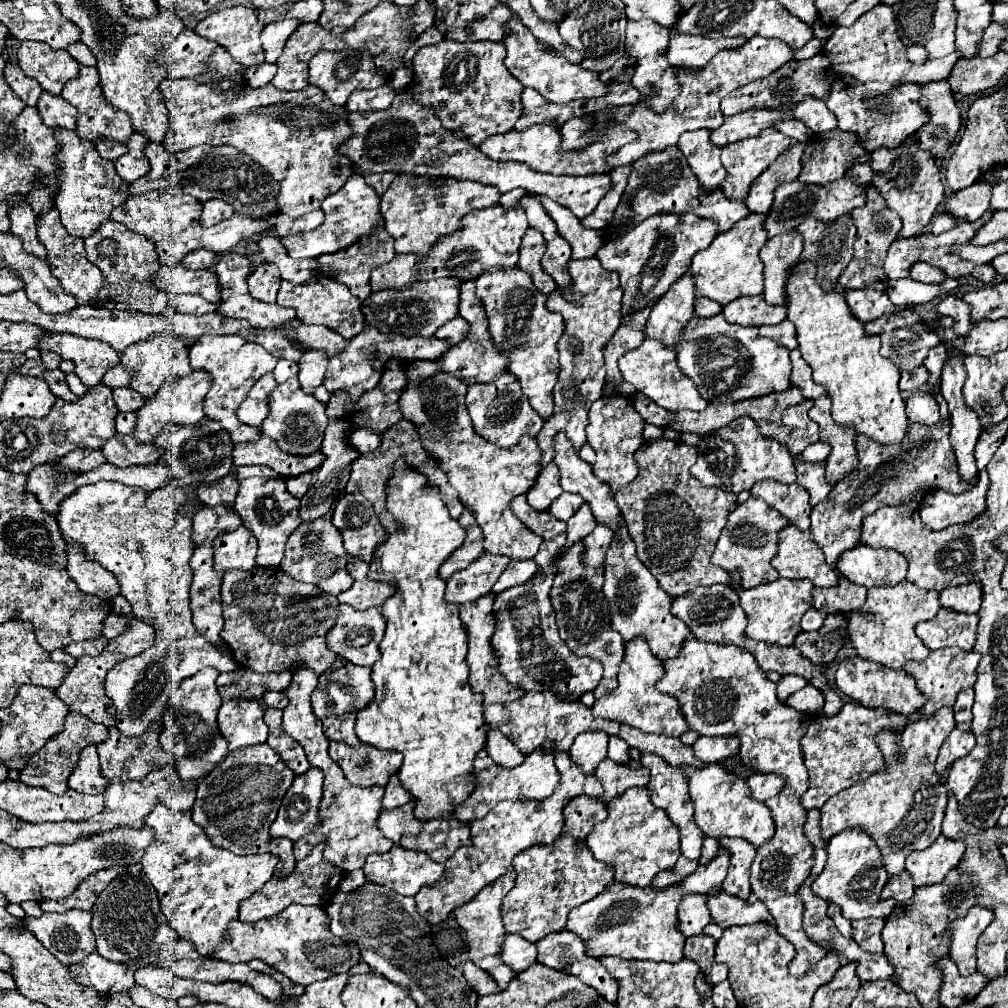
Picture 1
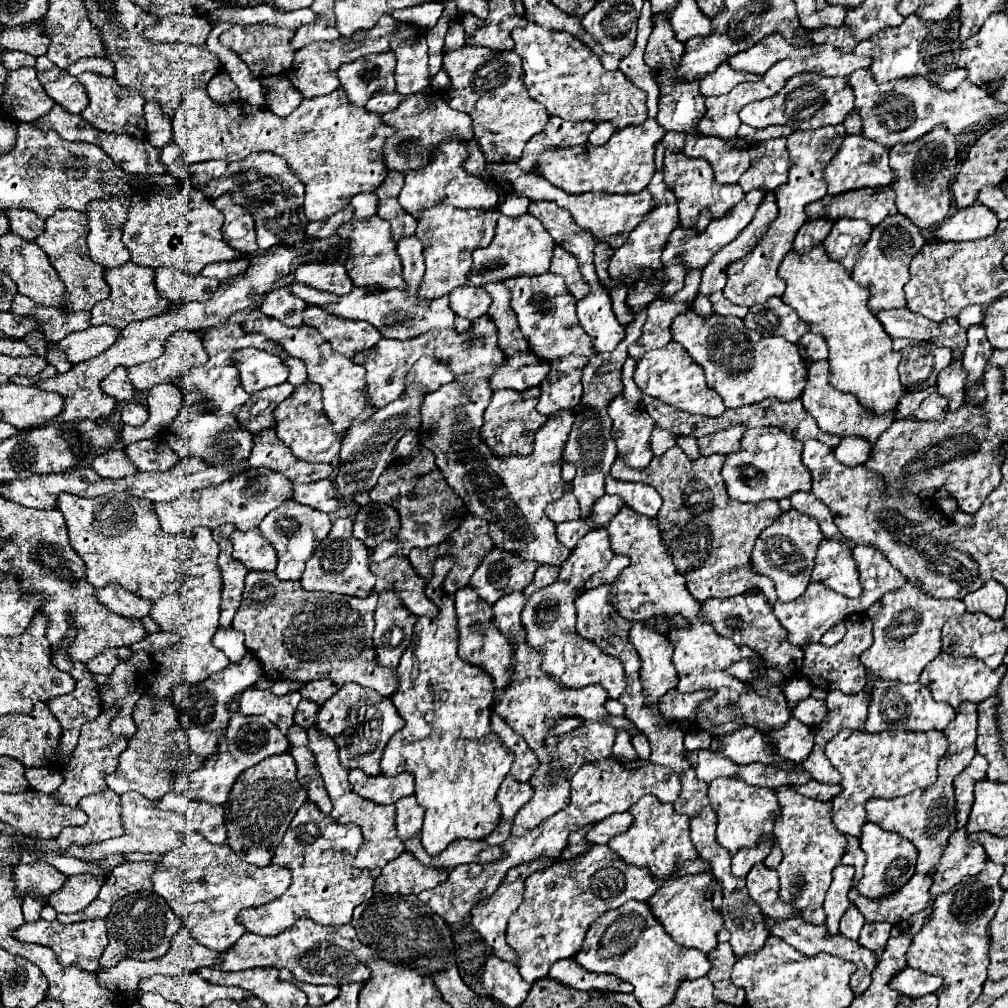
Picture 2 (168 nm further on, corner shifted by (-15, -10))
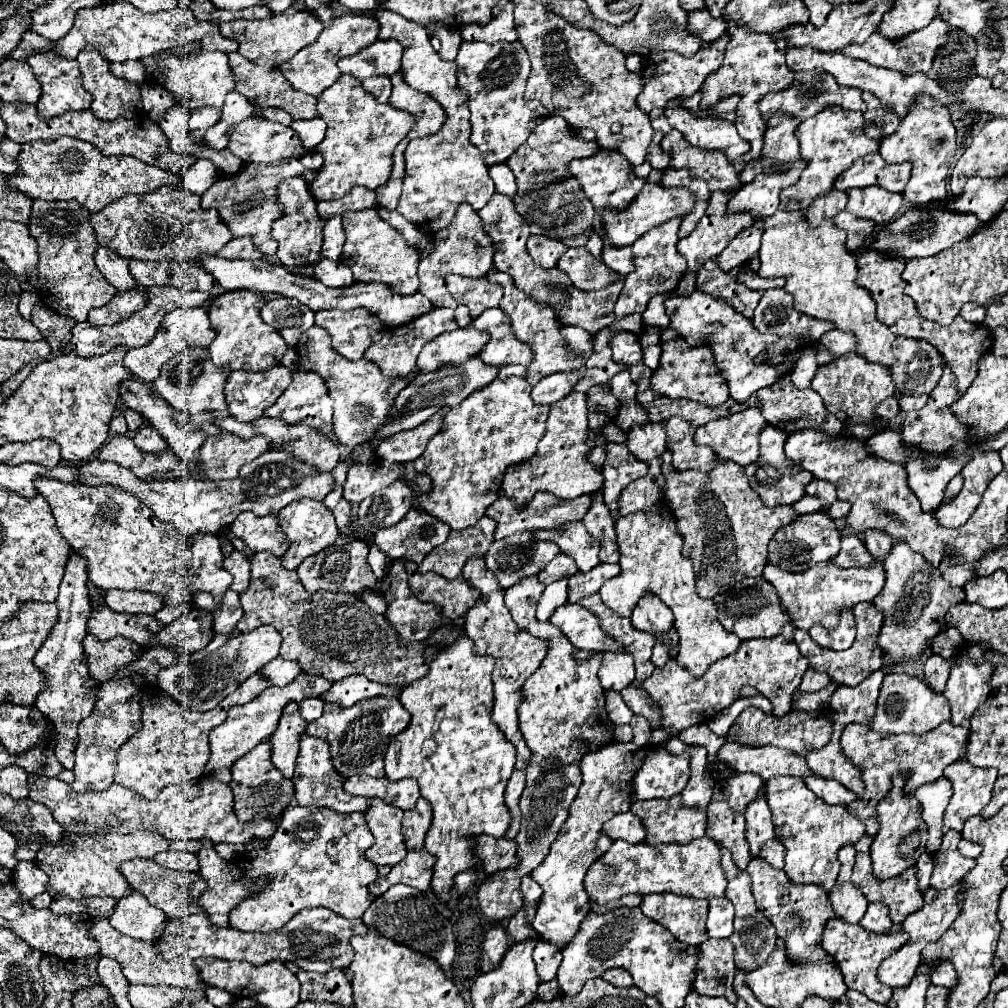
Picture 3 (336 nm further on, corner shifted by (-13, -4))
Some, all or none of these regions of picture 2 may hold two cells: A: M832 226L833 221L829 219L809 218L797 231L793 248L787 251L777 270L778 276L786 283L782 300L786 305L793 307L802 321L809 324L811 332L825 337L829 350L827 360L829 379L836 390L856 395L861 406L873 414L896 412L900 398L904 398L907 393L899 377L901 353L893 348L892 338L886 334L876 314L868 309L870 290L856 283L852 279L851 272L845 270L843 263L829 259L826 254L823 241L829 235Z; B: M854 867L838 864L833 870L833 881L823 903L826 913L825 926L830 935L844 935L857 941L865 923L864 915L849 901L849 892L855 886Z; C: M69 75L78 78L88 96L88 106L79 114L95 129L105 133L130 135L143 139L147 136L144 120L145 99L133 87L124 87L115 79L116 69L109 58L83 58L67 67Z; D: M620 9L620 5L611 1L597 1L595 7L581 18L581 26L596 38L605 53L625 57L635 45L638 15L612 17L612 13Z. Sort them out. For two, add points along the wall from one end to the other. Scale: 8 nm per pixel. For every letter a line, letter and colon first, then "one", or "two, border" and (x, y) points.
A: two, border (822, 243), (818, 243), (808, 252), (797, 252), (792, 248)
B: two, border (851, 904), (839, 918), (838, 929), (840, 932)
C: two, border (76, 77), (81, 72), (91, 71), (114, 78)
D: one

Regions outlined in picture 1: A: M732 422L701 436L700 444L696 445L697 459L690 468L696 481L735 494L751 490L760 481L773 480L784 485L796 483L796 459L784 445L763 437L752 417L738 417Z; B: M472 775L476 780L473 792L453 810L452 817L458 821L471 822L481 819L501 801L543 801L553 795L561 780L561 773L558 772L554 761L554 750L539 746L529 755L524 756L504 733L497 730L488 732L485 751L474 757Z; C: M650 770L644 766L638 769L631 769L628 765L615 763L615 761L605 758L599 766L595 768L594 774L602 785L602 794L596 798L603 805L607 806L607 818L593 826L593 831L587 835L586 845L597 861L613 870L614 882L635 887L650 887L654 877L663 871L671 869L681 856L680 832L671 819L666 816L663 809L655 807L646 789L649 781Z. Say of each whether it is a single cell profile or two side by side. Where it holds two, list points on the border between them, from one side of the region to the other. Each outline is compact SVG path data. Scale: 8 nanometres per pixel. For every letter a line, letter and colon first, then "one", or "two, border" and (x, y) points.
A: one
B: two, border (484, 751), (503, 767), (515, 766), (525, 756)
C: two, border (645, 787), (629, 787), (606, 805)

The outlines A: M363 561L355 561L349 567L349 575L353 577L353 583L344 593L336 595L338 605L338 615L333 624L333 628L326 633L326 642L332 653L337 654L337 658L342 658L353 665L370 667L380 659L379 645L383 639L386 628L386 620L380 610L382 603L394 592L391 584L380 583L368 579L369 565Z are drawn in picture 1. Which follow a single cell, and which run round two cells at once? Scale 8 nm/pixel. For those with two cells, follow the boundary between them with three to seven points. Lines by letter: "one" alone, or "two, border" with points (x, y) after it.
A: two, border (340, 604), (350, 604), (357, 609), (369, 608), (371, 606), (379, 608)

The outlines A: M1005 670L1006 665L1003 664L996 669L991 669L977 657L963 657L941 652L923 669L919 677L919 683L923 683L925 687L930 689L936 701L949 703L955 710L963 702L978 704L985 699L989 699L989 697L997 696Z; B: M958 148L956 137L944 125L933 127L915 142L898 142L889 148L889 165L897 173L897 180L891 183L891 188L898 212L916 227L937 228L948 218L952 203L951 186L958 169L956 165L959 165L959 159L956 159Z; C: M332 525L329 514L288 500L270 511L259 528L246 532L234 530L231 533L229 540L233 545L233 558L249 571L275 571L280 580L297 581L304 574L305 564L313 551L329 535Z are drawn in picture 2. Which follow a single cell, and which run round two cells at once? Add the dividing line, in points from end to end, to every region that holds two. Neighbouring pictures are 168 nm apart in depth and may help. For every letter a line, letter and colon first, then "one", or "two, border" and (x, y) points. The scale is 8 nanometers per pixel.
A: one
B: one
C: two, border (259, 528), (260, 533), (273, 546), (276, 552), (275, 570)

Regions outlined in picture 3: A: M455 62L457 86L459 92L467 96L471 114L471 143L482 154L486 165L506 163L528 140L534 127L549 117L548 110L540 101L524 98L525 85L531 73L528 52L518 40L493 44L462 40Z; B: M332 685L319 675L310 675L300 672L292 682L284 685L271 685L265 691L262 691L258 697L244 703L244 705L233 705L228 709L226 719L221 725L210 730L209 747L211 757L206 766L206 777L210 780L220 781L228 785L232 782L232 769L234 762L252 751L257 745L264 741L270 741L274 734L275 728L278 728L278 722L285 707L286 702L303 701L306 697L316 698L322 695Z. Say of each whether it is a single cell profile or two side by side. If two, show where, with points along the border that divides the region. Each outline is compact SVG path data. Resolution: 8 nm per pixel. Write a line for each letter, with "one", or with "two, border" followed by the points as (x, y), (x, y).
A: one
B: one

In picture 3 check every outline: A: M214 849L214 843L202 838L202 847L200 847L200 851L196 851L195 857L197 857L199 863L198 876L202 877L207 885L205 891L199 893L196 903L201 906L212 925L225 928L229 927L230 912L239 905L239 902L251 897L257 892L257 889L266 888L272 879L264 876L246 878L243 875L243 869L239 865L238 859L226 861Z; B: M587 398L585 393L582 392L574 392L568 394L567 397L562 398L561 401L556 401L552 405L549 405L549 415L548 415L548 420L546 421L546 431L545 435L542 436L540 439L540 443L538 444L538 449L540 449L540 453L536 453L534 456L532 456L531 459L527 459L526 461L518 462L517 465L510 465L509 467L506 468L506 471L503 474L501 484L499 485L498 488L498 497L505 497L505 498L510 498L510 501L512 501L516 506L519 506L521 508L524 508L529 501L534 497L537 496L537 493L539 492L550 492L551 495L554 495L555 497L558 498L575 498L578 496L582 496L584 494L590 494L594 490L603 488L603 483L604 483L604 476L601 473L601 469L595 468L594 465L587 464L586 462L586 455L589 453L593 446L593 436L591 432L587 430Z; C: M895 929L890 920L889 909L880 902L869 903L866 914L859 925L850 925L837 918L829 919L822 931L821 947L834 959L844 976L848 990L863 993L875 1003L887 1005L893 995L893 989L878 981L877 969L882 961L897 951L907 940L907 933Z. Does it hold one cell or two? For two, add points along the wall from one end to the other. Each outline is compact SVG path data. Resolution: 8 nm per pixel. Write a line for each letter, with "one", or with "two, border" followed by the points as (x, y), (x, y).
A: one
B: one
C: two, border (859, 923), (869, 932), (882, 933), (894, 930)

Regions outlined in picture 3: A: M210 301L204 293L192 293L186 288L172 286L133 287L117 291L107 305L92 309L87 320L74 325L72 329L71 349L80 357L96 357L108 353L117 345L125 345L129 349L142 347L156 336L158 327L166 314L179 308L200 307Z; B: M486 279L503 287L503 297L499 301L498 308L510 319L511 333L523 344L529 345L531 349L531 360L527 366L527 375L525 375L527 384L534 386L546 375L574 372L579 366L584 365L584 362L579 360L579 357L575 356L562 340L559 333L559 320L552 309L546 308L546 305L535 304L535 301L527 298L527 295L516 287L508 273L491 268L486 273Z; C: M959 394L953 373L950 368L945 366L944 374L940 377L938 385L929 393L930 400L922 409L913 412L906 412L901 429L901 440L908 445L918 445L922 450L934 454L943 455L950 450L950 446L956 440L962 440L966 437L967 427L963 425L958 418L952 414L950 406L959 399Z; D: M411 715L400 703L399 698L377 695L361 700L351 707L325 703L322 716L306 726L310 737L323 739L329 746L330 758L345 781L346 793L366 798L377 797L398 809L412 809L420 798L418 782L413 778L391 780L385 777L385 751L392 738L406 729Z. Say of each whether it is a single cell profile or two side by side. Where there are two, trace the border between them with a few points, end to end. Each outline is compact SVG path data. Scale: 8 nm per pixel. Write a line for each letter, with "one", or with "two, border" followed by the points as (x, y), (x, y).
A: two, border (147, 288), (145, 304), (128, 316), (112, 324), (99, 325), (94, 325), (87, 319)
B: one
C: one
D: two, border (384, 776), (374, 777), (354, 774), (345, 778)

